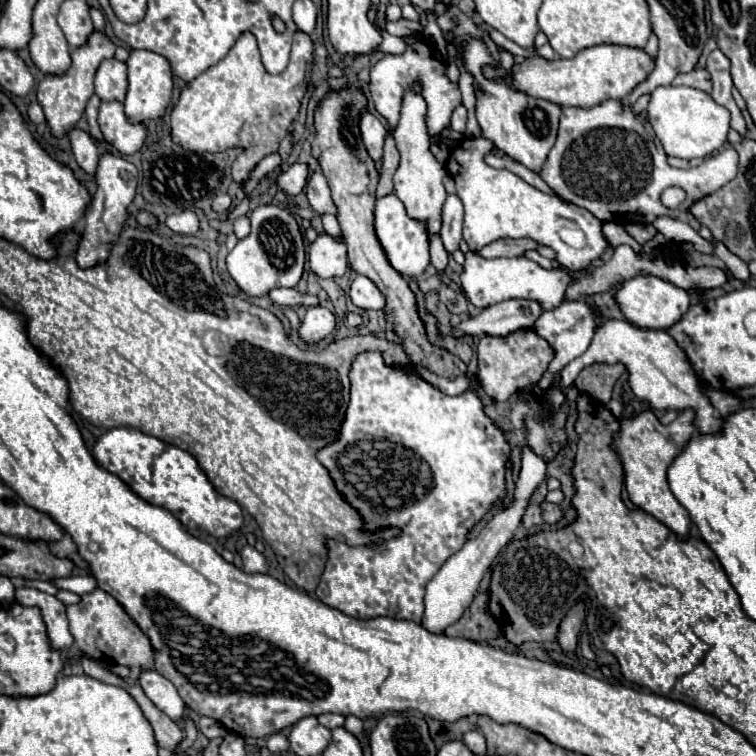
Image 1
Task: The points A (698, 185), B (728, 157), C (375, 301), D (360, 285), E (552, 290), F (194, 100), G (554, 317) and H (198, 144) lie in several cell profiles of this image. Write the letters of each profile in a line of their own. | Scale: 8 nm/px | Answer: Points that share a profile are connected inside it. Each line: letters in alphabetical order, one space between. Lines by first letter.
A B
C D
E
F H
G

